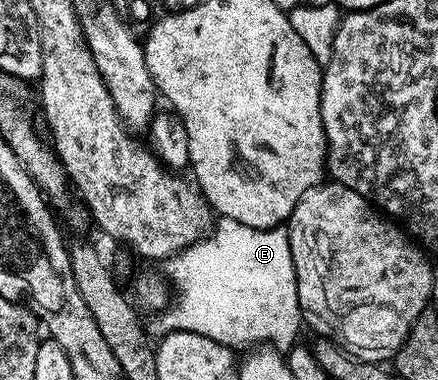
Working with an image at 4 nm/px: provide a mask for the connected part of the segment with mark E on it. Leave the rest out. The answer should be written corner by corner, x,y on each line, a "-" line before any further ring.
219,216
206,238
181,249
176,256
168,256
165,267
166,279
173,289
173,303
158,317
160,333
192,332
205,334
205,338
213,338
228,346
268,344
276,350
287,350
300,339
301,309
297,274
286,227
254,228
233,222
233,218

